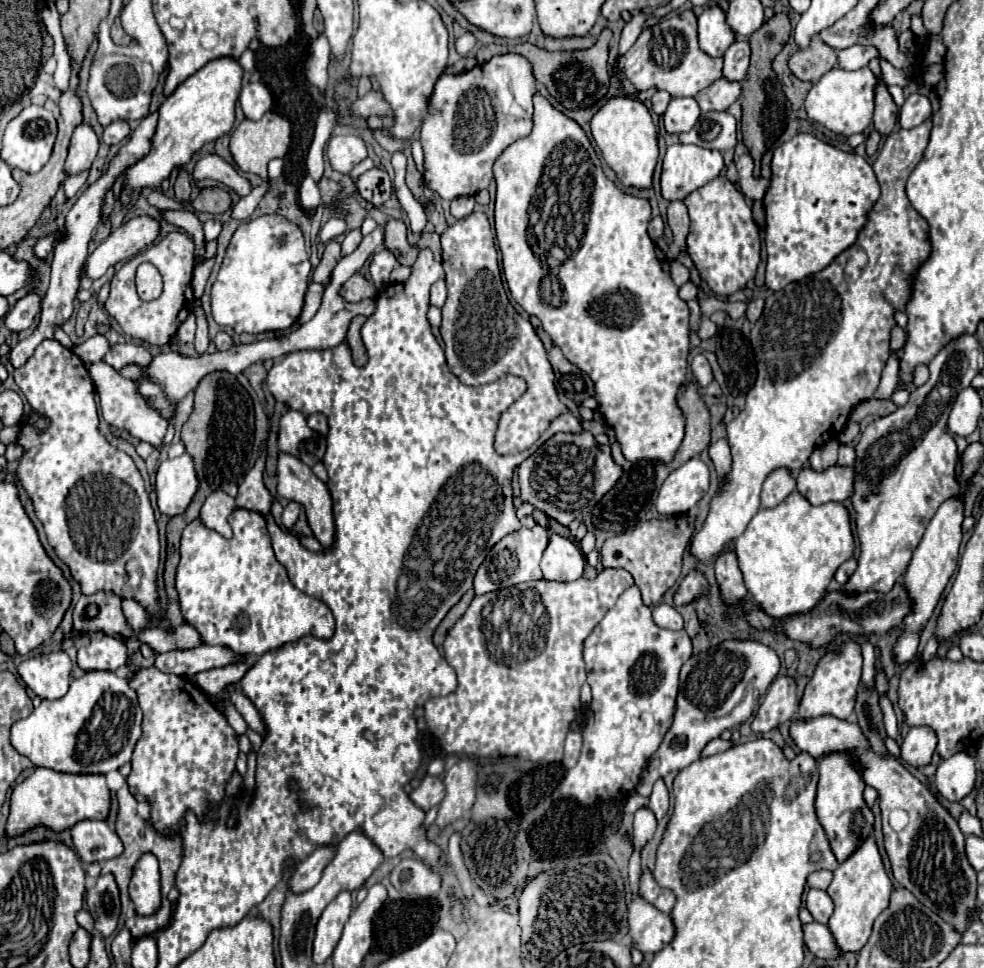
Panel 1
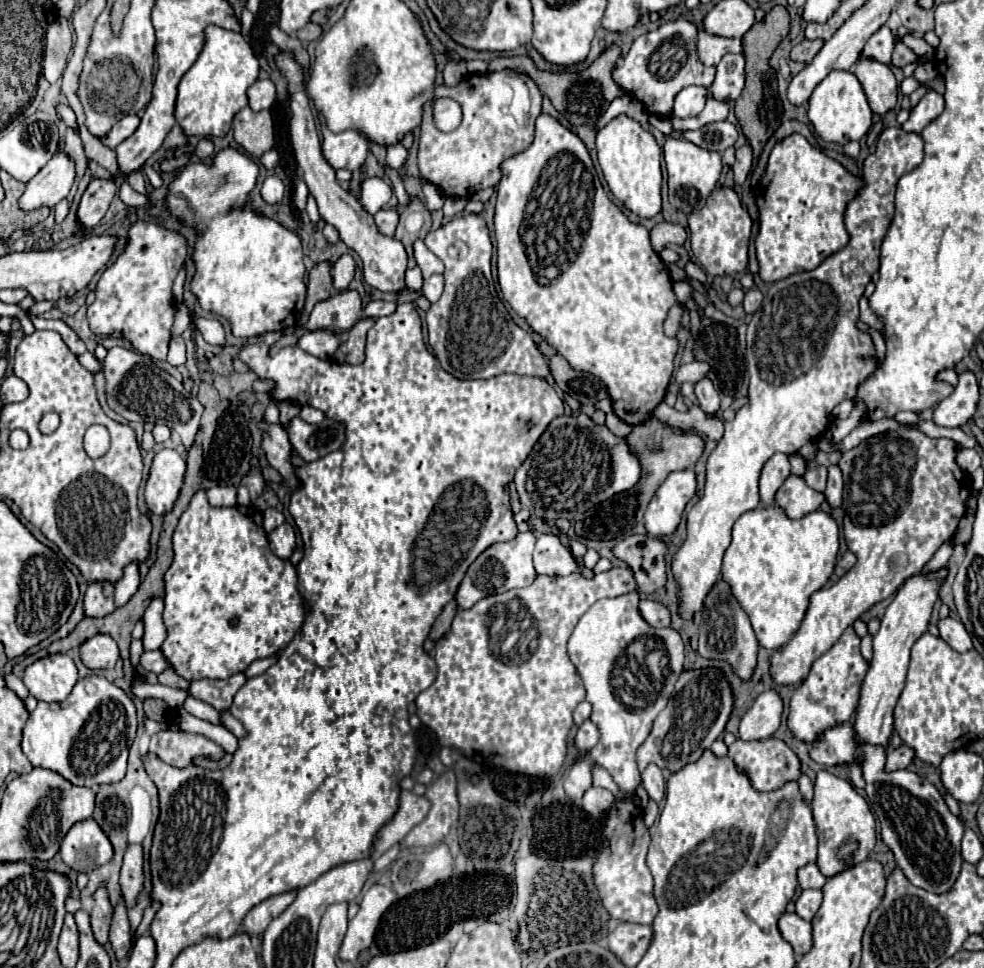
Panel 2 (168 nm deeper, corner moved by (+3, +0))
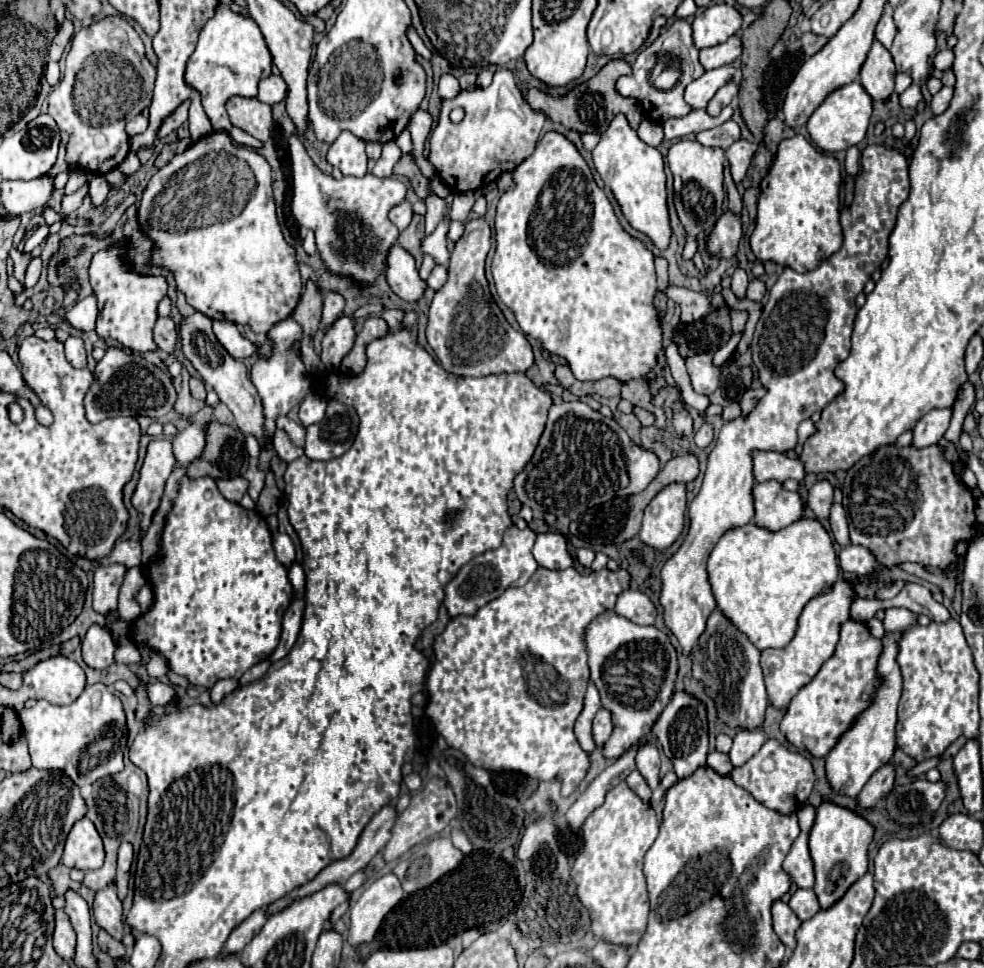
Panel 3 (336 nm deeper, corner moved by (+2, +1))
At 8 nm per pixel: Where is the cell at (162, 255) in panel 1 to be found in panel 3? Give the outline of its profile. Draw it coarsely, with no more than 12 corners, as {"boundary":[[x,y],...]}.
{"boundary":[[126,238],[90,264],[96,334],[156,352],[164,276],[126,260]]}

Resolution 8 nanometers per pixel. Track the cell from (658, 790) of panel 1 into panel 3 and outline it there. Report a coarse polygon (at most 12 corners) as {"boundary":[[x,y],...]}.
{"boundary":[[638,750],[636,766],[652,790],[660,784],[660,752]]}

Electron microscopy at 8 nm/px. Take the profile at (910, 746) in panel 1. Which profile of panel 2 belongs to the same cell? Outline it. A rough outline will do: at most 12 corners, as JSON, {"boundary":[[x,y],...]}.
{"boundary":[[907,745],[887,749],[885,771],[905,769],[915,753]]}

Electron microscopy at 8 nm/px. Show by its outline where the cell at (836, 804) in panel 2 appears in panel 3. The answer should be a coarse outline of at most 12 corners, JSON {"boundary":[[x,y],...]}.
{"boundary":[[822,800],[814,892],[832,906],[868,870],[874,826]]}

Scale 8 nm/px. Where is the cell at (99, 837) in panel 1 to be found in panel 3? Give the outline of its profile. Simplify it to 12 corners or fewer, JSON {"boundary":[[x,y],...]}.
{"boundary":[[88,818],[66,838],[62,862],[84,872],[104,864],[102,838]]}

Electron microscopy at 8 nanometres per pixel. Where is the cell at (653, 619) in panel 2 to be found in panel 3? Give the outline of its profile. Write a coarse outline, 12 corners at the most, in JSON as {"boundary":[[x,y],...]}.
{"boundary":[[640,590],[618,596],[614,612],[654,624],[656,606]]}

